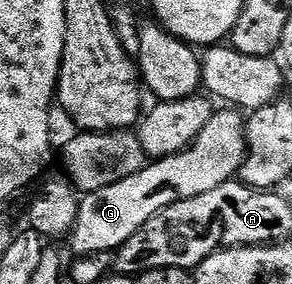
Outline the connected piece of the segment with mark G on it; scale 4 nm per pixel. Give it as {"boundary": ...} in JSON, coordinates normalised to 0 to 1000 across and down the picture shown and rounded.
{"boundary":[[[750,380],[716,423],[716,440],[678,479],[678,493],[599,553],[562,553],[503,577],[466,616],[438,616],[438,630],[411,630],[411,644],[384,644],[370,658],[342,658],[342,673],[291,683],[267,711],[267,754],[253,789],[253,817],[233,838],[243,894],[284,905],[305,891],[390,891],[507,771],[521,771],[548,743],[589,729],[589,715],[616,715],[630,701],[658,701],[671,687],[699,687],[699,673],[726,673],[726,658],[753,658],[771,637],[798,637],[815,623],[815,592],[842,556],[842,433],[846,415],[812,380]]]}

